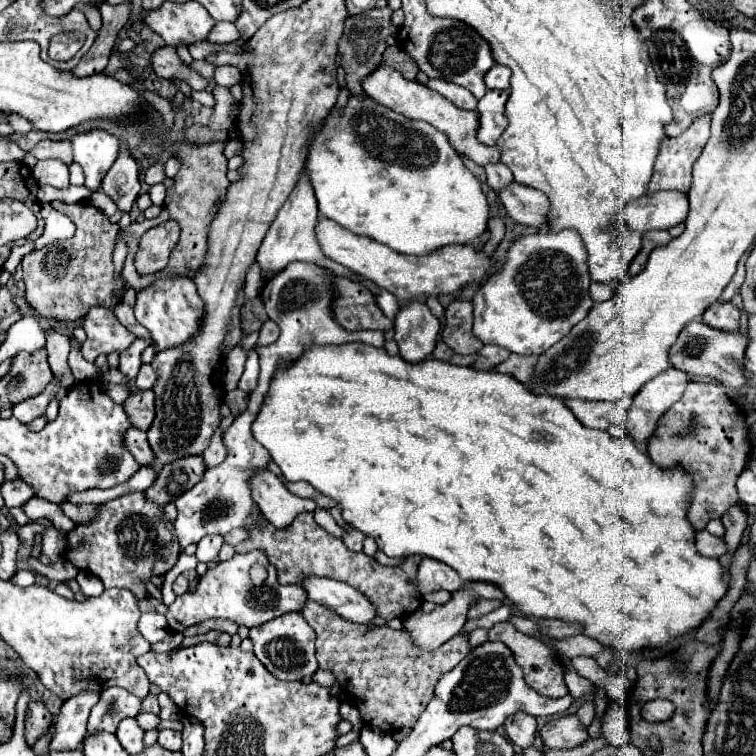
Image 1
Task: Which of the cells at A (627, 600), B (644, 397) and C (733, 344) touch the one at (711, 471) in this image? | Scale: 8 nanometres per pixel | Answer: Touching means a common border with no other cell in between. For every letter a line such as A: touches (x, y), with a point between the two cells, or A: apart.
A: touches (688, 474)
B: touches (666, 411)
C: touches (725, 388)

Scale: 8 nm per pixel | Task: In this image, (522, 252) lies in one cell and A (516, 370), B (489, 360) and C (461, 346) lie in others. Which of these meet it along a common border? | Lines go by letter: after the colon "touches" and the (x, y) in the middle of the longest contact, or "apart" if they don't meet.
A: touches (524, 354)
B: touches (498, 346)
C: touches (472, 325)

